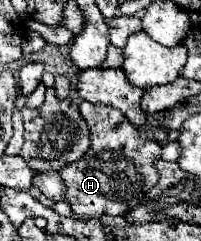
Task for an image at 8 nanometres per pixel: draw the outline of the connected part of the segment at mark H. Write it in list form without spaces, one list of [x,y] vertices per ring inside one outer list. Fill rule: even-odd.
[[[82,100],[80,114],[90,126],[92,146],[82,160],[76,160],[60,170],[60,176],[66,182],[66,200],[76,218],[126,214],[130,208],[134,208],[134,204],[142,204],[146,192],[158,184],[154,160],[160,160],[162,146],[154,146],[154,142],[146,140],[146,136],[114,108]]]

